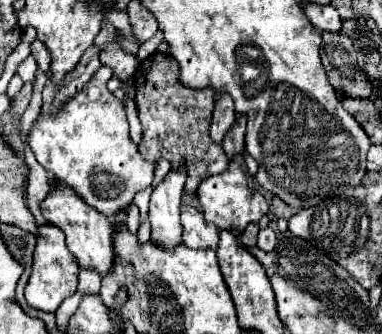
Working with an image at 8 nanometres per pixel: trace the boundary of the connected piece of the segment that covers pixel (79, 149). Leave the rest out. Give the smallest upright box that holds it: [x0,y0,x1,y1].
[28,66,154,216]

